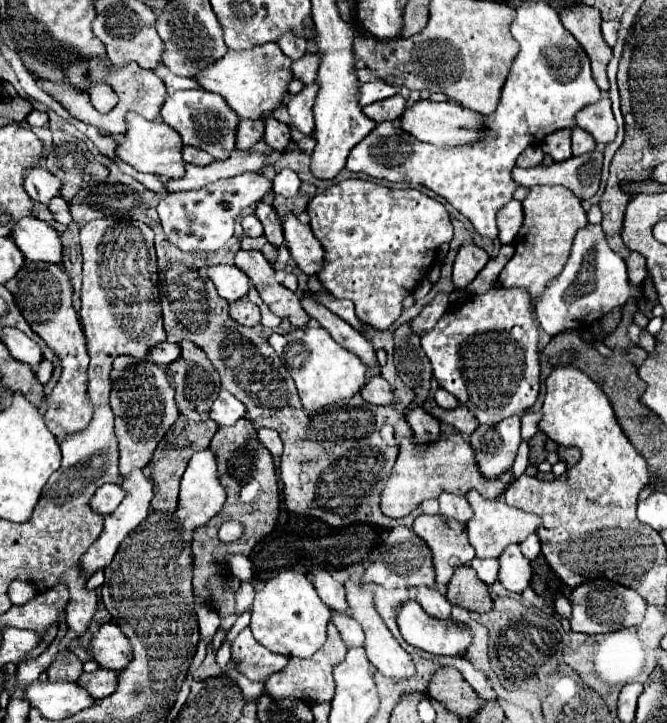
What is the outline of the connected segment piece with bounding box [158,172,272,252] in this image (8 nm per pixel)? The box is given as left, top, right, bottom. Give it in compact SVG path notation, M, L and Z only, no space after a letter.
M244 172L232 178L216 180L200 190L166 194L158 204L158 216L166 240L184 252L212 252L222 248L234 234L234 220L250 204L262 200L262 196L272 188L272 182L262 174Z

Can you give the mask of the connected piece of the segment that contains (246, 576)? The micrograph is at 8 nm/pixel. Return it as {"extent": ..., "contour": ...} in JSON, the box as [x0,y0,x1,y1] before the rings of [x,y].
{"extent":[226,554,252,580],"contour":[[[228,554],[226,556],[226,564],[232,576],[236,576],[238,580],[250,580],[252,578],[252,564],[248,560],[248,556],[242,554]]]}

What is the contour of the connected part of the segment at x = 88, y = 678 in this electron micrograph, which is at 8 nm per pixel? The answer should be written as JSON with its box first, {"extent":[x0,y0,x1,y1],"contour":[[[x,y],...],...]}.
{"extent":[78,668,118,700],"contour":[[[98,668],[94,672],[82,672],[78,682],[94,700],[102,700],[114,692],[116,676],[118,676],[118,672],[114,672],[114,670]]]}

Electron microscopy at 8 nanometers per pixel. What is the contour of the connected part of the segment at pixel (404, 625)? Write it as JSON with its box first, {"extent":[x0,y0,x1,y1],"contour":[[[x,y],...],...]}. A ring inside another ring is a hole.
{"extent":[398,600,472,656],"contour":[[[408,600],[400,610],[398,610],[398,628],[402,632],[402,638],[430,654],[448,654],[448,656],[462,656],[470,642],[472,642],[472,632],[464,628],[462,624],[456,624],[454,620],[436,620],[434,616],[428,616],[422,606],[416,600]]]}

